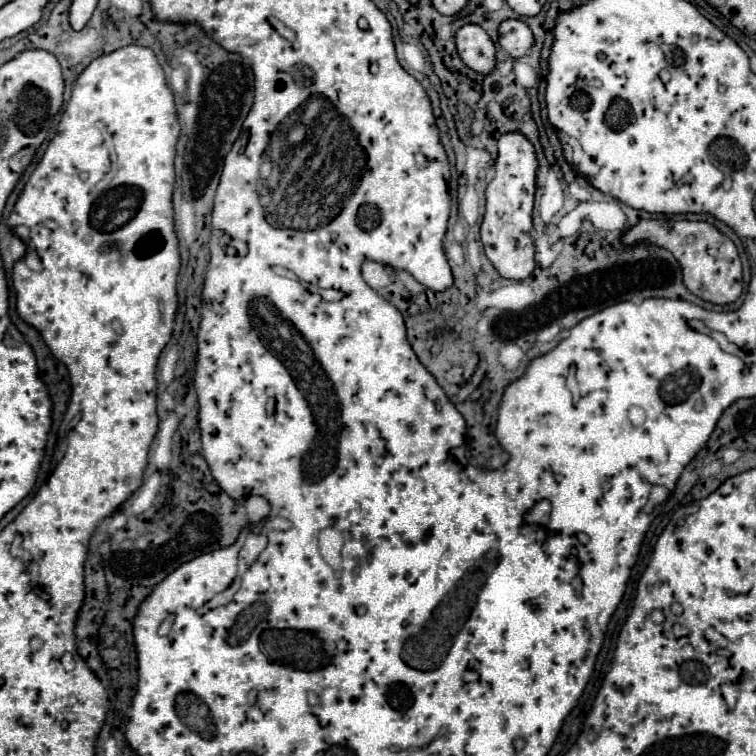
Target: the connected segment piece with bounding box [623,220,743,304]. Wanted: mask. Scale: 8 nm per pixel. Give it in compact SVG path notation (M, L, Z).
M641 220L637 226L625 232L623 242L635 244L635 242L653 242L663 248L667 248L681 264L683 268L683 282L685 286L705 298L713 304L731 304L735 302L743 292L743 280L741 280L741 260L737 246L729 236L719 232L709 222L691 222L691 220Z

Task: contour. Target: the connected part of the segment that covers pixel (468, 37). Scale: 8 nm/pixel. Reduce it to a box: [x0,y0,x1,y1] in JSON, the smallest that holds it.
[457,24,495,74]

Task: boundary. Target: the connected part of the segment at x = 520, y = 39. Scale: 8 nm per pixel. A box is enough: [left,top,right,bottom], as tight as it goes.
[499,20,533,58]

